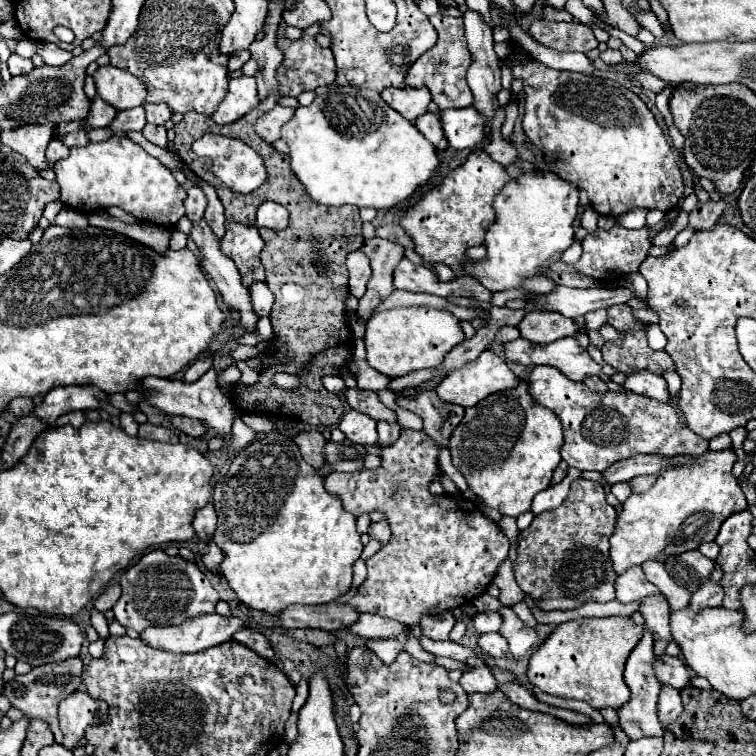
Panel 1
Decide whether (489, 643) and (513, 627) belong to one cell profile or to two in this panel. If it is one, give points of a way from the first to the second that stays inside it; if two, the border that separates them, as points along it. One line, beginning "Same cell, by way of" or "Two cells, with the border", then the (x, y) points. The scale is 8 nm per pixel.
Two cells, with the border (500, 632), (508, 642), (509, 651)

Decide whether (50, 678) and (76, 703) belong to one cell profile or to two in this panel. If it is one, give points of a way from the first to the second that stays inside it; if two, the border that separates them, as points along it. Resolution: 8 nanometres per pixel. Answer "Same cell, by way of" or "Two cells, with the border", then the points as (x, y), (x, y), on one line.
Two cells, with the border (62, 744), (64, 732), (59, 724), (58, 705), (60, 701), (67, 699), (68, 695), (71, 695), (74, 691), (82, 690)

